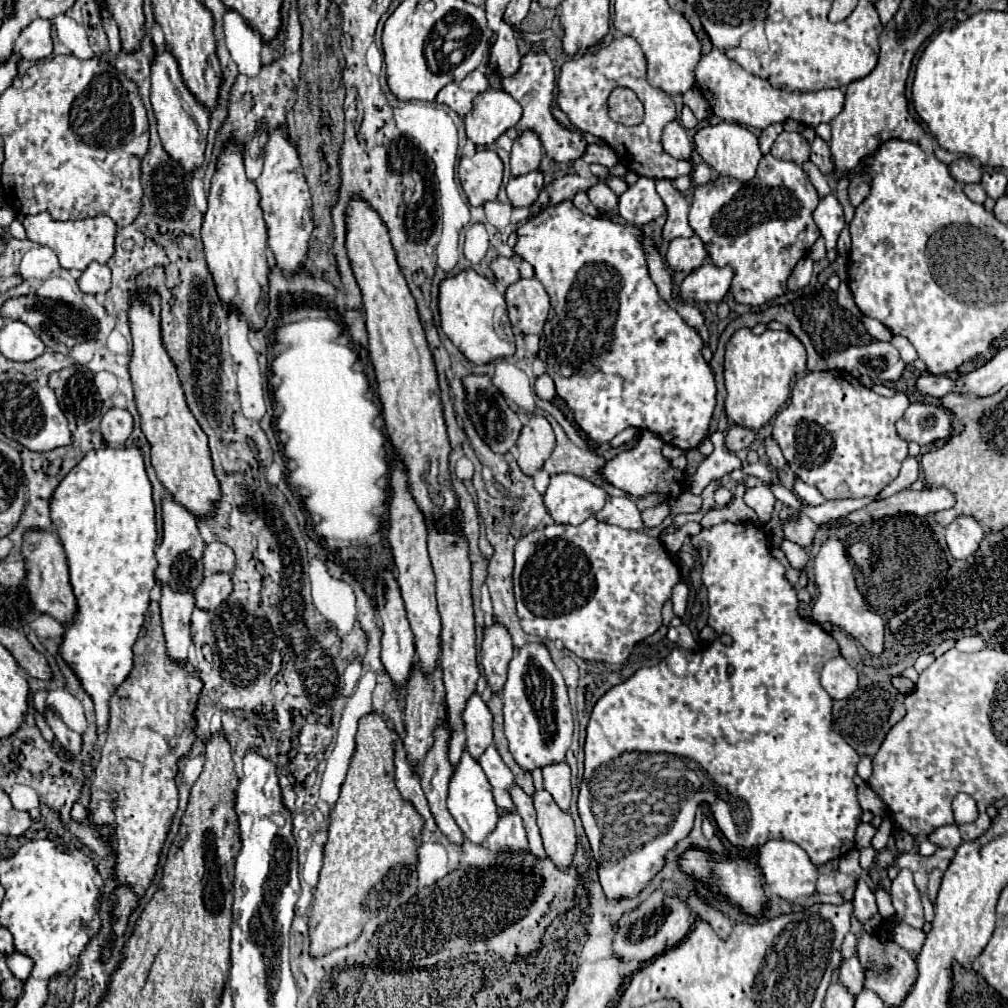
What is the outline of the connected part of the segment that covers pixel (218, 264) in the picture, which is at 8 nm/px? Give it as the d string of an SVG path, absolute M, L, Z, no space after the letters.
M231 143L217 163L217 173L211 181L209 209L201 229L205 261L213 285L225 309L237 307L249 327L263 329L269 317L269 265L267 265L267 229L263 211L259 207L259 193L255 183L245 177L243 155L235 143Z

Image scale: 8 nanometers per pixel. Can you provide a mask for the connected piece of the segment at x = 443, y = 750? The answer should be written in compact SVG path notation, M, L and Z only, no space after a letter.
M447 727L435 731L435 745L427 753L421 765L421 787L429 801L429 809L435 817L439 831L453 845L463 845L463 833L447 811L447 795L449 795L449 777L453 775L453 767L447 761Z

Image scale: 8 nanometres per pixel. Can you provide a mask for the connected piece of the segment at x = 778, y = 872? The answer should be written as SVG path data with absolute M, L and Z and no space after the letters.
M771 839L765 845L759 847L759 857L757 865L761 871L761 881L765 889L771 895L777 895L789 903L793 903L799 897L809 897L815 893L815 883L817 883L817 867L811 863L807 853L791 841L785 839Z

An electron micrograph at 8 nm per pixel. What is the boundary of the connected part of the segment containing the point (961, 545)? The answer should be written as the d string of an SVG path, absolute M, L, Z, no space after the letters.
M955 517L947 527L947 545L955 559L973 555L983 537L983 527L975 517Z

